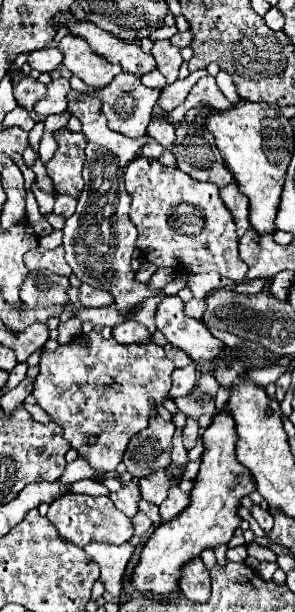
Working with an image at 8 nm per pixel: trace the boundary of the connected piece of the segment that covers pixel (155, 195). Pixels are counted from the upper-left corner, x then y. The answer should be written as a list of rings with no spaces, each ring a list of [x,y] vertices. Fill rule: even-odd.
[[[136,158],[126,168],[126,192],[130,194],[130,220],[138,228],[136,248],[146,256],[150,264],[156,268],[172,268],[174,272],[182,274],[198,274],[198,272],[218,272],[234,282],[242,282],[246,278],[246,262],[242,262],[238,254],[238,238],[232,214],[226,210],[218,188],[210,182],[198,182],[184,174],[178,168],[162,166],[158,160],[150,158]],[[186,228],[202,228],[198,234],[188,234]]]

